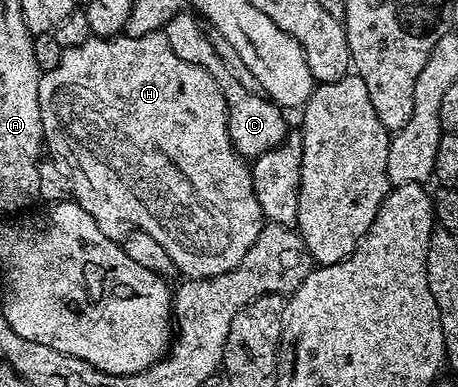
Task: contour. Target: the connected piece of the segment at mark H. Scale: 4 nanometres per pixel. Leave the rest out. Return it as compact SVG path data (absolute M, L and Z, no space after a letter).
M153 31L144 37L128 37L126 34L113 37L92 37L75 47L67 47L60 57L56 69L41 72L38 81L40 97L40 117L42 118L42 137L51 156L57 157L70 173L73 198L100 225L104 237L121 241L132 231L143 231L148 237L164 245L164 253L174 262L175 268L188 279L211 279L220 273L228 273L244 261L244 253L252 249L252 241L260 237L264 222L260 201L256 201L256 189L252 185L251 164L239 155L230 144L228 129L228 109L226 98L220 85L200 65L176 57L168 37L162 31Z

